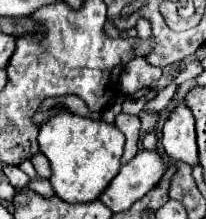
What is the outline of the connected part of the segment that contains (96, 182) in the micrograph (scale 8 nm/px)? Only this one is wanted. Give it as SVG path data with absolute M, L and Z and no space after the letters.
M64 109L40 127L38 143L40 151L48 157L52 167L50 183L56 195L66 203L96 201L120 171L124 135L118 127L104 121L78 117Z

